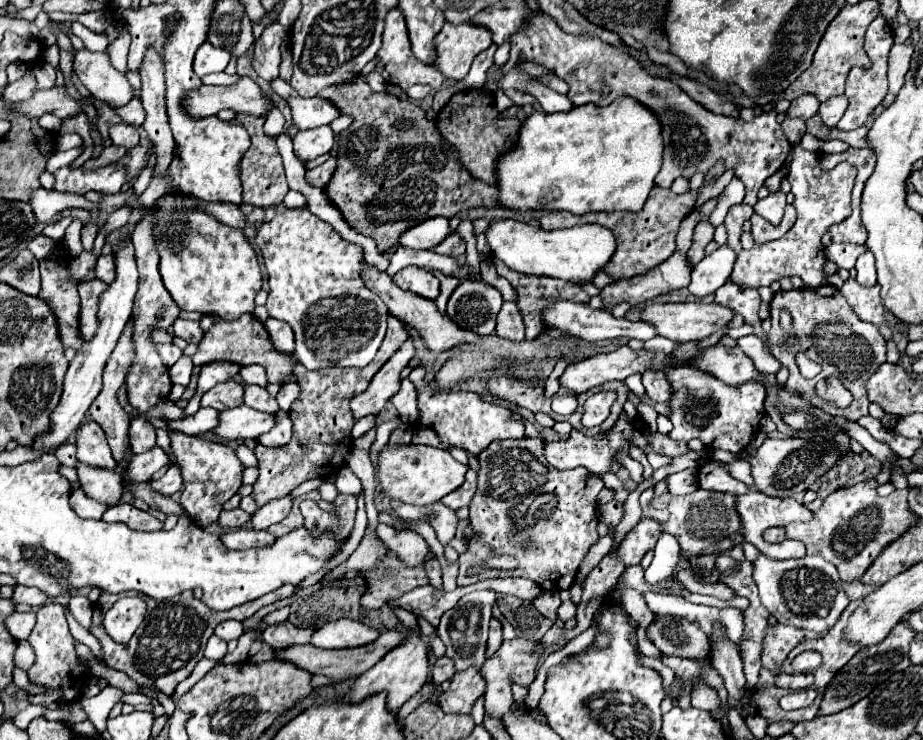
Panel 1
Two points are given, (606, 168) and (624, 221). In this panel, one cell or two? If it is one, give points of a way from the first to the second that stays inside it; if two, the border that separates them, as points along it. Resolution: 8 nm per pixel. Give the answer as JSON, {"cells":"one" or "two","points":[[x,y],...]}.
{"cells":"two","points":[[547,211],[566,210],[574,215],[585,215],[591,212],[640,212],[651,190],[656,185]]}

